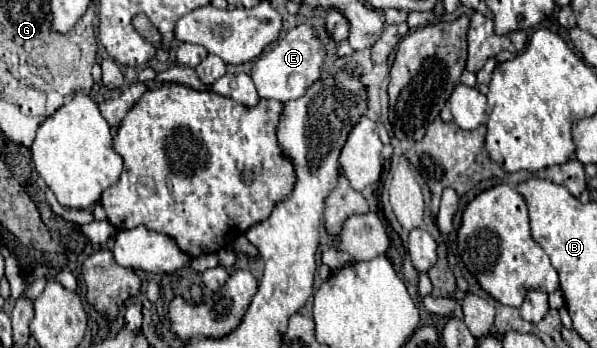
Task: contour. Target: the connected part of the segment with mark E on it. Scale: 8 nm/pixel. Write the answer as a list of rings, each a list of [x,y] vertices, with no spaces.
[[[301,23],[293,29],[289,29],[285,37],[277,39],[273,43],[271,51],[263,53],[253,63],[251,77],[253,77],[253,83],[257,87],[259,97],[261,99],[275,99],[275,101],[285,103],[285,101],[291,101],[291,99],[297,99],[297,97],[305,95],[309,85],[313,85],[321,77],[323,59],[325,59],[323,43],[321,43],[315,27],[311,27],[307,23]]]

